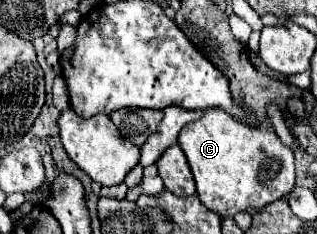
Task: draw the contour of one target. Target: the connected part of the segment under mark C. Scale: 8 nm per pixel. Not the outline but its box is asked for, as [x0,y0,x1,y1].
[178,109,294,217]

